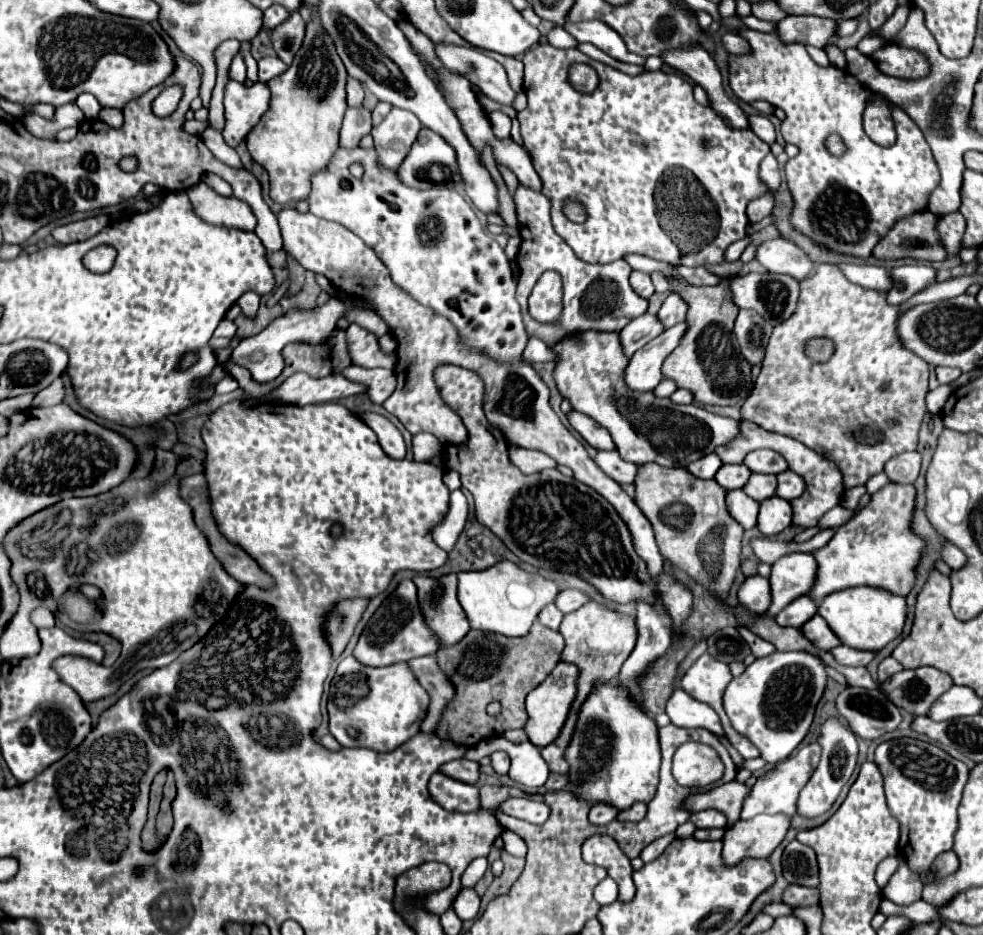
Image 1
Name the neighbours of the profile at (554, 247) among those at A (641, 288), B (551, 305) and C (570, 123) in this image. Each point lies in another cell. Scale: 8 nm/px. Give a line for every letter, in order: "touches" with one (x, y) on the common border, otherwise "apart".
A: touches (633, 289)
B: touches (561, 297)
C: touches (566, 241)

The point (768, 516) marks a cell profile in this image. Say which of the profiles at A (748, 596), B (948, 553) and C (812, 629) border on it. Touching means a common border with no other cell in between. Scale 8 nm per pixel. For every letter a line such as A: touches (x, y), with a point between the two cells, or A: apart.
A: apart
B: apart
C: apart

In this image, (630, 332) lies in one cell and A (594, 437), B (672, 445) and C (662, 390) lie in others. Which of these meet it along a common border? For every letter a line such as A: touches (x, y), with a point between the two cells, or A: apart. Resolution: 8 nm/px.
A: apart
B: touches (621, 347)
C: apart

